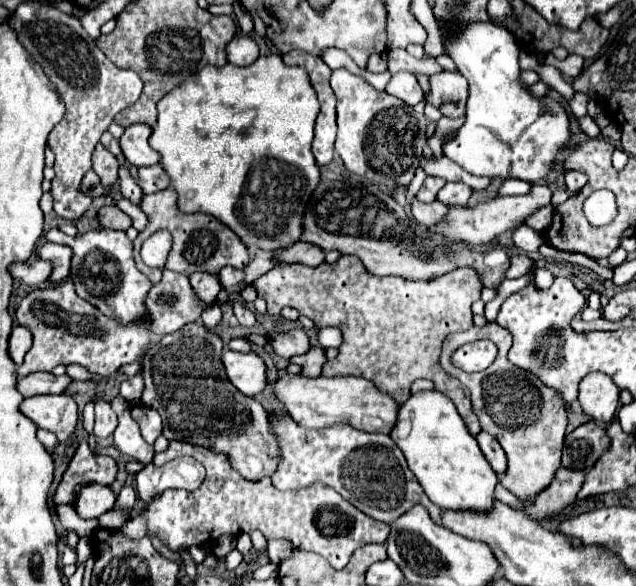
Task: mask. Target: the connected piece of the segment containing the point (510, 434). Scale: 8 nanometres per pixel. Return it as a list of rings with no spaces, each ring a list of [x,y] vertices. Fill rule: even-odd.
[[[488,323],[484,327],[470,327],[468,331],[464,333],[454,333],[448,337],[448,341],[444,343],[444,351],[442,351],[442,357],[440,357],[440,365],[444,367],[446,373],[450,373],[452,377],[460,379],[460,383],[464,383],[470,391],[470,397],[472,397],[472,407],[474,407],[474,413],[478,415],[480,419],[480,425],[482,425],[482,431],[494,435],[502,449],[506,451],[506,457],[508,457],[508,469],[506,473],[500,477],[500,483],[510,491],[514,493],[516,497],[520,499],[528,499],[530,495],[536,495],[540,493],[544,487],[550,485],[556,469],[560,467],[560,457],[562,457],[562,445],[564,445],[564,431],[566,431],[566,409],[564,409],[564,401],[560,395],[556,395],[554,389],[546,387],[544,383],[540,383],[540,379],[524,369],[518,369],[514,367],[508,359],[506,359],[506,353],[512,345],[512,335],[508,329],[500,327],[498,323]],[[476,339],[490,339],[498,345],[498,357],[496,361],[486,369],[486,371],[480,371],[480,373],[464,373],[460,371],[454,363],[452,363],[452,353],[454,353],[454,347],[462,347],[464,343],[470,343],[470,341],[476,341]]]

